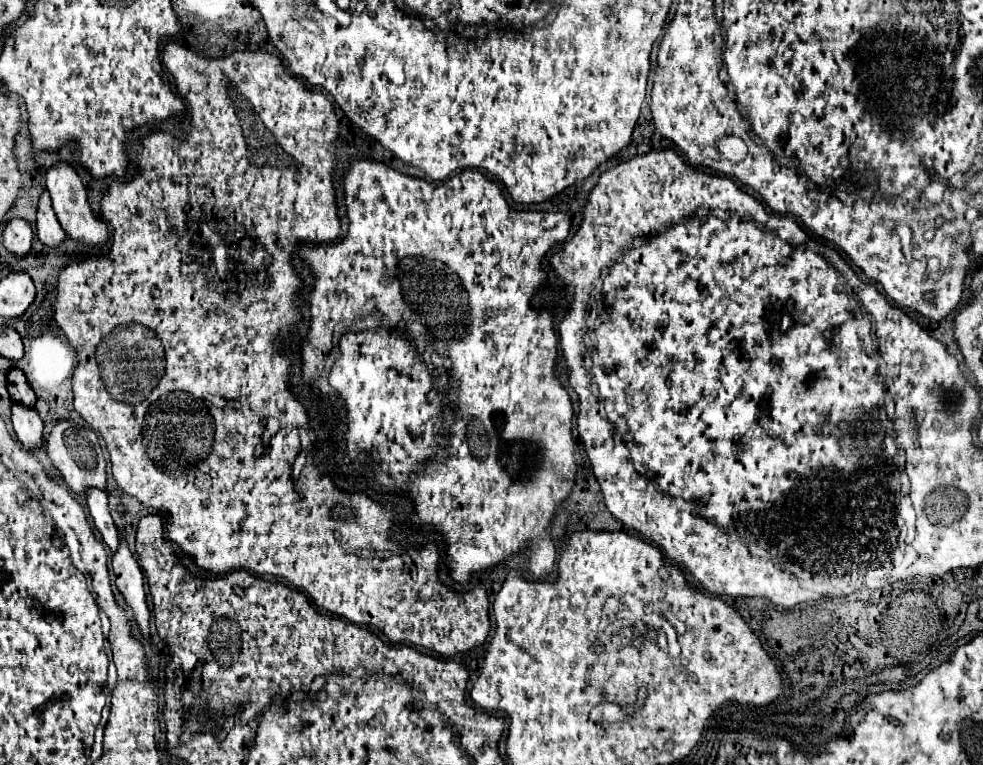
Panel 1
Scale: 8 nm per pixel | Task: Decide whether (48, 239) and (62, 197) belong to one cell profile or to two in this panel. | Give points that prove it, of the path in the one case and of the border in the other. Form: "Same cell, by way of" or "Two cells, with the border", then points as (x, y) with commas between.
Two cells, with the border (46, 190), (50, 193), (53, 209), (55, 210), (57, 219), (59, 220), (61, 227), (66, 231), (66, 234)

